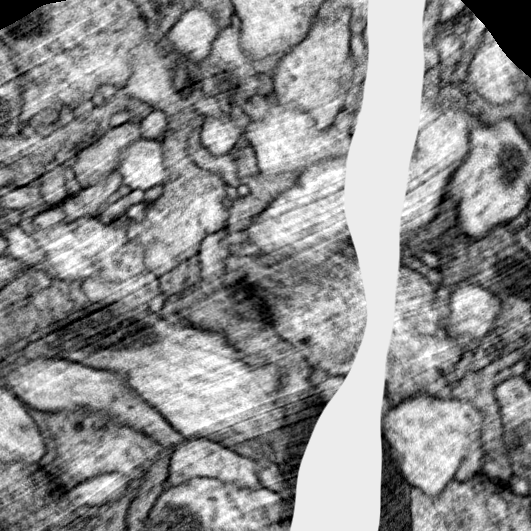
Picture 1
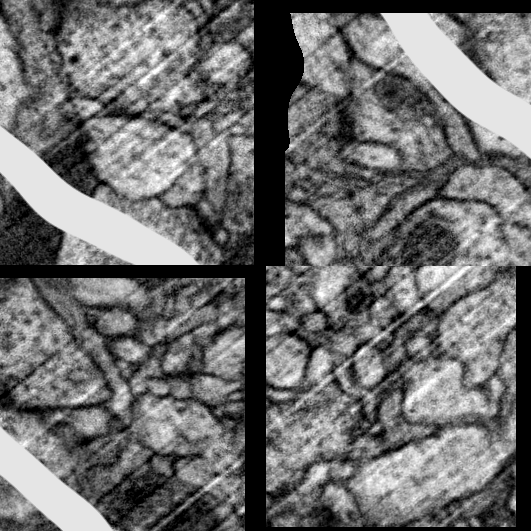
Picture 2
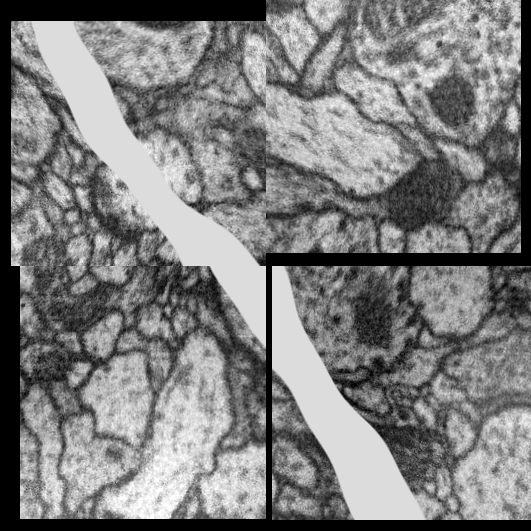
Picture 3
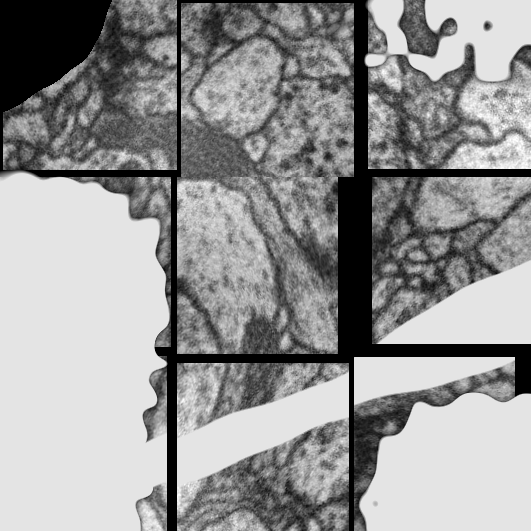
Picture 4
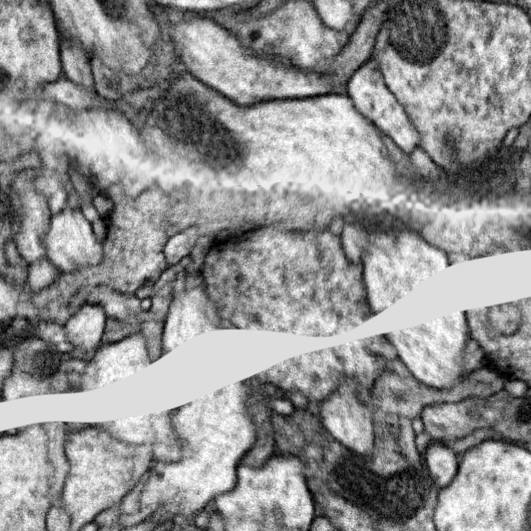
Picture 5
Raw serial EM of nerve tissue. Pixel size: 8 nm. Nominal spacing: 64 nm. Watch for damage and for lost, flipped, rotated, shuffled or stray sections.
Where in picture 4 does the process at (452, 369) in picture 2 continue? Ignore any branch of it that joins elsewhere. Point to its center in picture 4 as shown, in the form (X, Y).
(521, 251)

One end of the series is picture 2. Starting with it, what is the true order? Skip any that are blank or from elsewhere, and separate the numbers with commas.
2, 1, 5, 4, 3

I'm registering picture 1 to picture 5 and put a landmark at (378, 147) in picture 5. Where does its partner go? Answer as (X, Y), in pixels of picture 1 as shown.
(245, 439)

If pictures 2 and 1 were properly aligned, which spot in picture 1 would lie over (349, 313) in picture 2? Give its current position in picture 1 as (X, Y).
(184, 101)

